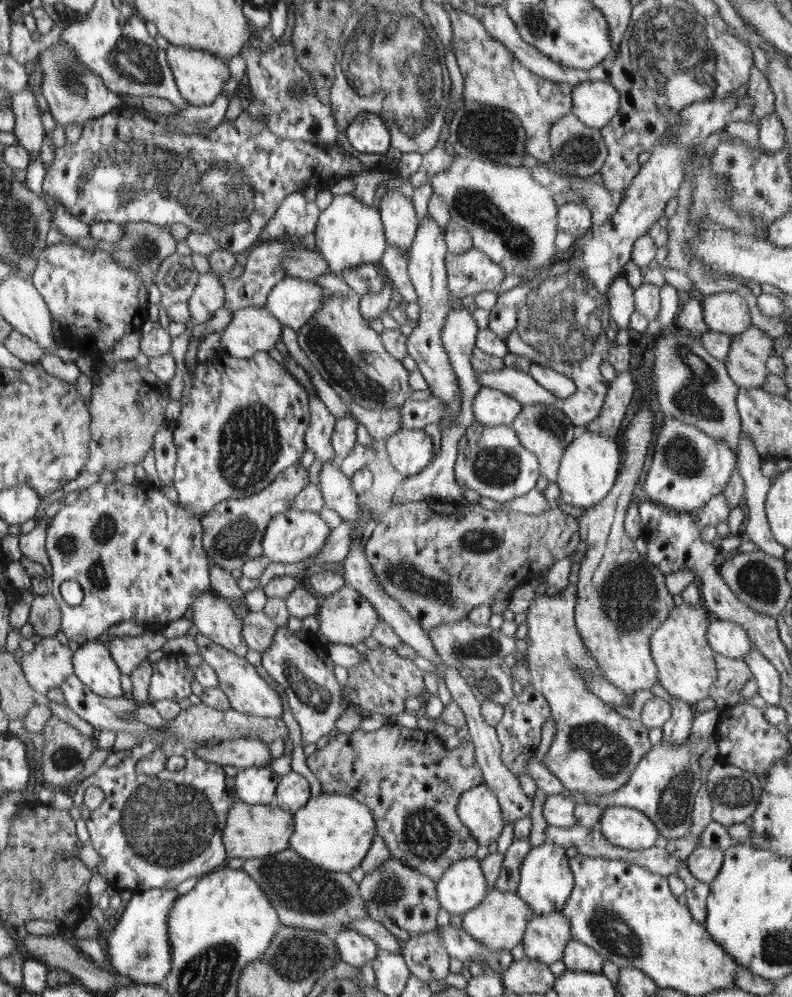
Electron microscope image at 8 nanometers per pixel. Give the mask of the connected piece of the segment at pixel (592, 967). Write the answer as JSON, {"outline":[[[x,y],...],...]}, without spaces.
{"outline":[[[572,938],[567,942],[562,960],[568,971],[594,973],[600,973],[602,971],[602,955],[598,954],[591,946]]]}

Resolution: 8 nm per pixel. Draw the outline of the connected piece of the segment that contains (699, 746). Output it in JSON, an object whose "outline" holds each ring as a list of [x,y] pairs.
{"outline":[[[718,707],[709,711],[702,711],[698,714],[693,720],[692,734],[690,734],[688,740],[686,740],[684,744],[680,744],[680,746],[674,746],[674,744],[670,744],[670,742],[666,742],[666,744],[660,742],[660,744],[656,744],[656,746],[651,746],[651,750],[647,754],[644,754],[642,760],[638,762],[636,770],[630,775],[630,780],[628,780],[622,788],[618,788],[614,794],[602,794],[602,796],[598,796],[598,794],[592,796],[592,794],[590,794],[588,798],[586,798],[586,796],[580,796],[580,794],[570,794],[570,792],[562,786],[560,780],[544,765],[540,764],[536,757],[526,763],[526,772],[528,772],[528,775],[538,784],[538,789],[544,791],[547,796],[563,795],[564,797],[570,797],[572,800],[575,800],[576,804],[584,803],[590,806],[600,805],[603,807],[621,805],[640,810],[641,813],[647,814],[648,818],[652,819],[652,822],[655,822],[656,828],[658,828],[661,834],[659,845],[665,845],[669,840],[686,836],[692,826],[692,809],[695,804],[694,800],[696,794],[698,793],[698,789],[700,789],[700,776],[702,773],[700,757],[708,750],[708,747],[717,743],[716,728],[718,727],[718,714]]]}

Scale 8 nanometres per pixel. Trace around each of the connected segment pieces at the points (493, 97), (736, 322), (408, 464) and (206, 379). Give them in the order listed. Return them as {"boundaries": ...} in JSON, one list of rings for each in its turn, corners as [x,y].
{"boundaries":[[[[454,8],[447,13],[453,28],[452,44],[454,44],[454,54],[464,79],[462,101],[484,103],[514,113],[527,132],[527,142],[525,142],[524,147],[527,148],[528,156],[534,156],[540,162],[553,160],[553,152],[548,138],[549,130],[553,122],[570,112],[573,86],[567,82],[546,80],[528,70],[523,64],[520,64],[519,59],[510,49],[490,36],[490,33],[477,18]]],[[[720,292],[720,294],[712,294],[701,297],[703,320],[709,331],[721,332],[730,336],[734,336],[748,330],[751,326],[751,314],[748,306],[747,297],[734,292]]],[[[400,428],[387,438],[386,450],[392,465],[404,476],[422,472],[435,458],[438,438],[431,429]]],[[[219,349],[206,363],[202,361],[197,363],[194,379],[190,381],[190,384],[182,392],[180,415],[177,419],[170,422],[173,441],[177,450],[177,463],[172,482],[178,492],[178,503],[185,509],[192,511],[198,516],[202,516],[210,512],[219,502],[227,501],[228,499],[246,498],[250,495],[258,494],[277,477],[279,472],[300,461],[307,449],[305,446],[305,432],[311,421],[309,397],[307,392],[304,392],[304,388],[292,378],[292,374],[286,369],[284,364],[278,363],[278,361],[263,351],[257,352],[250,358],[238,358]]]]}

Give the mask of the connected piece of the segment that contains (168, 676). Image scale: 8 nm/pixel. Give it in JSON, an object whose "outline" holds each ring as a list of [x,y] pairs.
{"outline":[[[167,654],[153,664],[148,704],[164,699],[178,703],[192,693],[191,683],[195,683],[195,672],[186,663],[186,655]]]}

